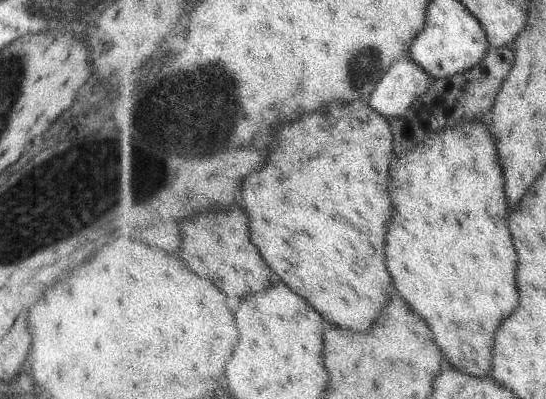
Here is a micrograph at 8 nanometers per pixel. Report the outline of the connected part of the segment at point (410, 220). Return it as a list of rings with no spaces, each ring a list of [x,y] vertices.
[[[473,120],[459,124],[455,128],[445,128],[437,134],[433,134],[429,140],[417,146],[417,150],[411,150],[407,156],[402,156],[401,160],[395,160],[392,165],[393,182],[393,202],[395,202],[395,214],[393,222],[389,224],[389,238],[387,238],[387,258],[389,258],[389,270],[393,270],[393,278],[397,282],[397,288],[409,302],[413,302],[413,310],[419,314],[425,314],[429,322],[433,322],[433,332],[437,342],[441,342],[441,348],[445,350],[447,358],[455,364],[461,366],[461,370],[469,370],[469,374],[481,374],[487,376],[493,368],[493,346],[495,346],[495,334],[497,328],[519,308],[521,304],[521,294],[519,294],[519,284],[517,284],[517,272],[519,272],[519,252],[513,242],[513,234],[509,228],[509,198],[507,198],[507,180],[503,176],[503,166],[499,160],[499,138],[489,130],[491,126],[483,120]]]

